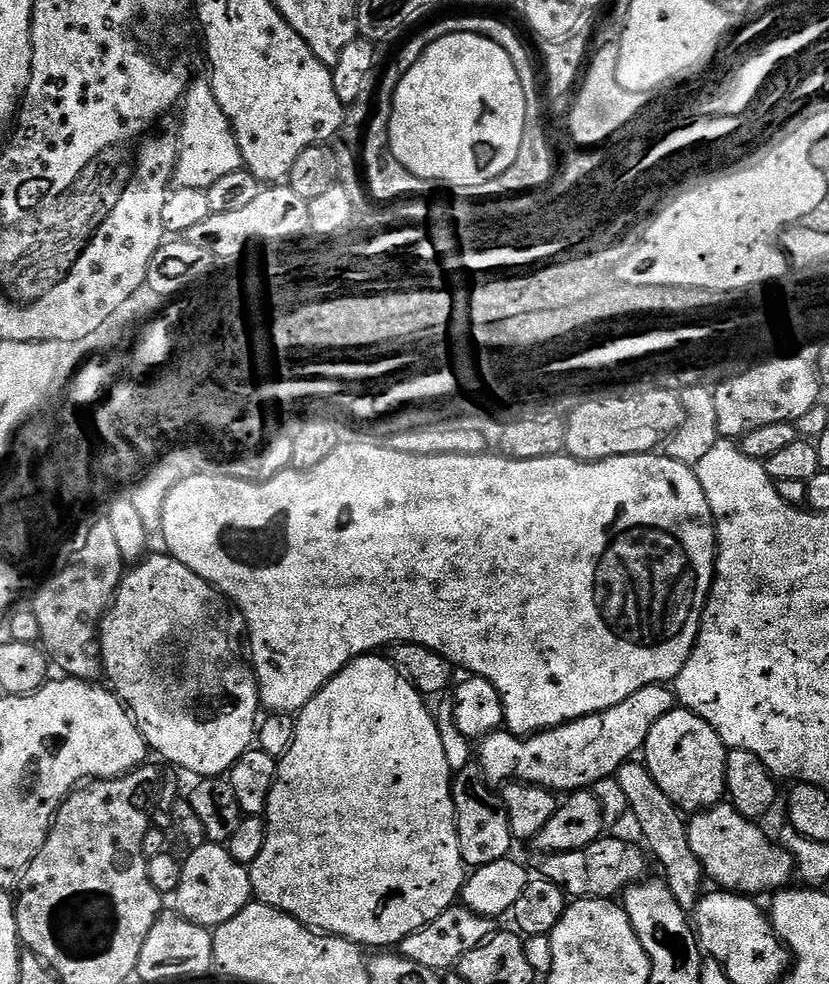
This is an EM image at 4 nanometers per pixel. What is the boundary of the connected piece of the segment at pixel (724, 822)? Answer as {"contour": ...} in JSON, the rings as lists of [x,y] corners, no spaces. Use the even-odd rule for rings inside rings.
{"contour":[[[721,802],[712,808],[705,808],[693,815],[687,821],[688,838],[690,840],[690,850],[694,850],[694,858],[704,868],[704,875],[713,885],[721,889],[737,894],[756,894],[752,892],[775,893],[783,889],[794,876],[794,865],[786,849],[781,848],[775,839],[767,836],[759,827],[759,823],[753,822],[748,817],[743,816],[737,808],[733,808],[731,803]]]}

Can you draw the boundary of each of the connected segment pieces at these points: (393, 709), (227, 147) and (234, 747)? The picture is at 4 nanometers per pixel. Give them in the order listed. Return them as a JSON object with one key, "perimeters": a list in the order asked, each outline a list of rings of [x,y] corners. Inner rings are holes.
{"perimeters":[[[[369,654],[351,660],[295,717],[296,733],[286,754],[279,757],[276,765],[276,781],[270,790],[266,823],[268,837],[262,854],[254,858],[248,868],[252,880],[252,894],[259,903],[268,904],[293,916],[299,924],[305,924],[321,934],[340,936],[352,940],[372,950],[384,950],[389,946],[399,946],[410,934],[422,930],[438,914],[453,907],[461,899],[466,879],[466,865],[458,842],[456,811],[452,801],[452,778],[454,768],[448,765],[448,752],[440,737],[440,728],[434,717],[428,713],[425,697],[392,665],[384,654]]],[[[193,83],[182,101],[182,112],[183,108],[184,120],[182,116],[182,127],[178,132],[180,158],[176,161],[175,183],[182,188],[194,186],[206,190],[225,174],[241,171],[244,159],[236,141],[236,135],[232,133],[231,122],[214,98],[211,83]]],[[[171,554],[152,555],[145,555],[139,564],[125,571],[116,597],[100,622],[98,639],[102,672],[105,677],[108,675],[111,691],[131,712],[144,741],[155,755],[157,752],[162,759],[169,760],[173,769],[185,768],[193,772],[196,778],[223,777],[231,773],[238,758],[253,747],[258,736],[262,705],[256,673],[232,653],[231,642],[208,621],[212,616],[212,603],[218,600],[216,589]],[[163,648],[168,660],[180,656],[180,668],[159,668],[156,665],[156,655]],[[204,700],[216,700],[220,709],[203,712],[200,707]]]]}

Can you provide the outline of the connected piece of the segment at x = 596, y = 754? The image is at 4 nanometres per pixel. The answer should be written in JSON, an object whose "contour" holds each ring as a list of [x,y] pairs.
{"contour":[[[663,684],[642,686],[638,690],[634,690],[634,694],[630,694],[622,702],[618,702],[618,706],[610,706],[601,712],[559,724],[556,728],[547,728],[544,732],[534,732],[531,736],[516,736],[507,730],[491,732],[479,741],[478,763],[485,778],[493,786],[500,786],[505,782],[536,784],[539,788],[547,788],[556,794],[561,794],[560,792],[571,794],[588,790],[603,779],[615,777],[618,769],[643,749],[654,722],[658,722],[658,718],[671,712],[673,708],[677,707],[677,704],[678,701],[671,687]]]}

